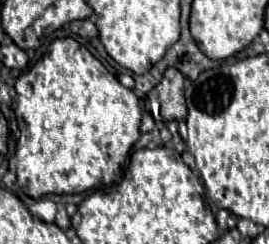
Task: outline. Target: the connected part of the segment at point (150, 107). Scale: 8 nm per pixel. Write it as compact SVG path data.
M176 68L164 72L162 82L155 86L145 99L145 109L157 122L172 122L186 118L184 102L184 76Z

